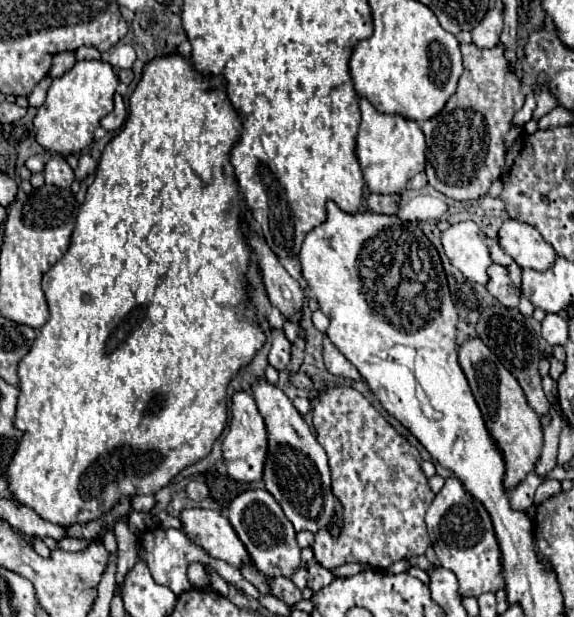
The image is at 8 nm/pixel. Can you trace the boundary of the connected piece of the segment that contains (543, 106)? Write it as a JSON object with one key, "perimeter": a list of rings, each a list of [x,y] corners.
{"perimeter":[[[543,83],[541,89],[539,89],[539,93],[537,93],[537,109],[535,109],[535,113],[533,113],[533,119],[539,121],[545,113],[549,113],[549,111],[555,109],[555,107],[557,107],[557,99],[555,99],[553,93],[549,91],[547,83]]]}

